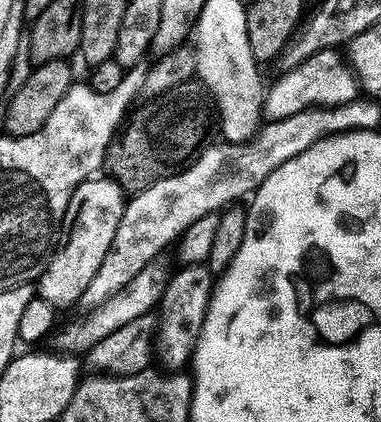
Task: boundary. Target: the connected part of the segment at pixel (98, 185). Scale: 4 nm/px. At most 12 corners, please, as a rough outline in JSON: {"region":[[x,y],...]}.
{"region":[[114,180],[71,194],[61,249],[36,295],[80,301],[112,248],[127,198]]}

